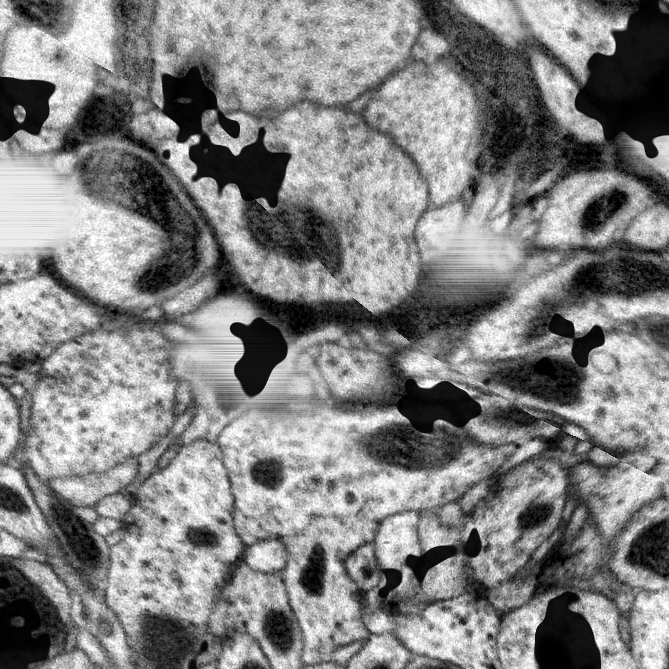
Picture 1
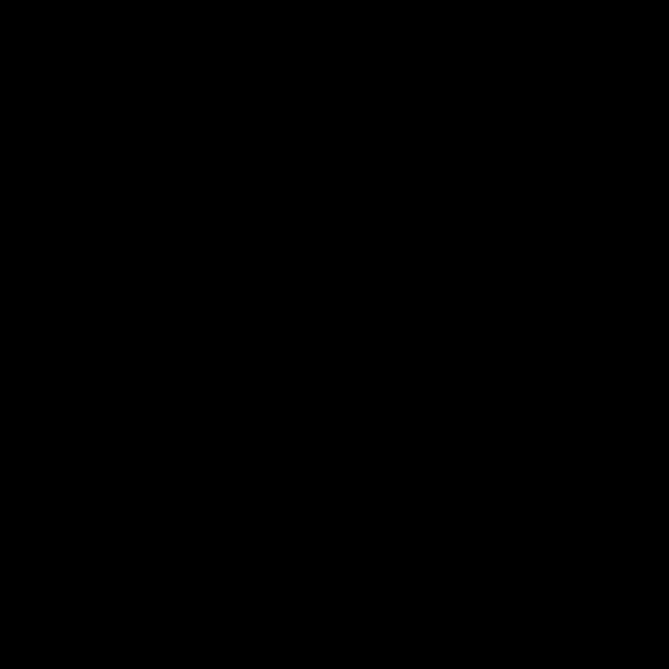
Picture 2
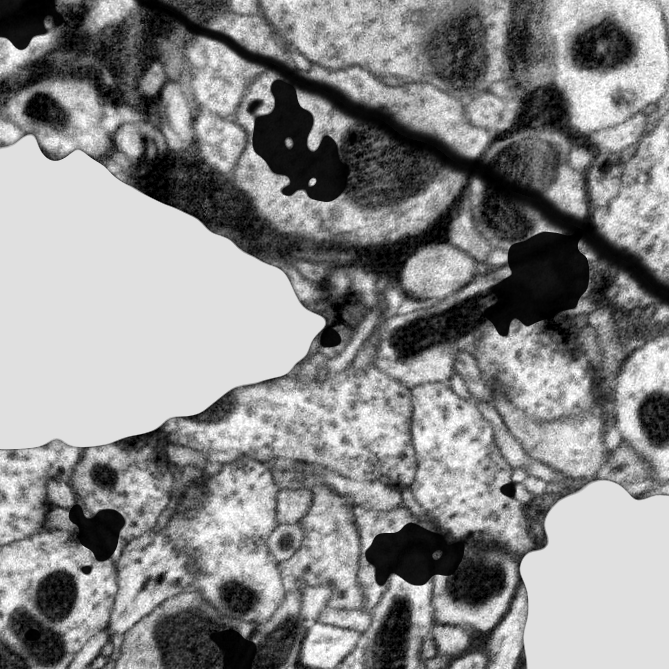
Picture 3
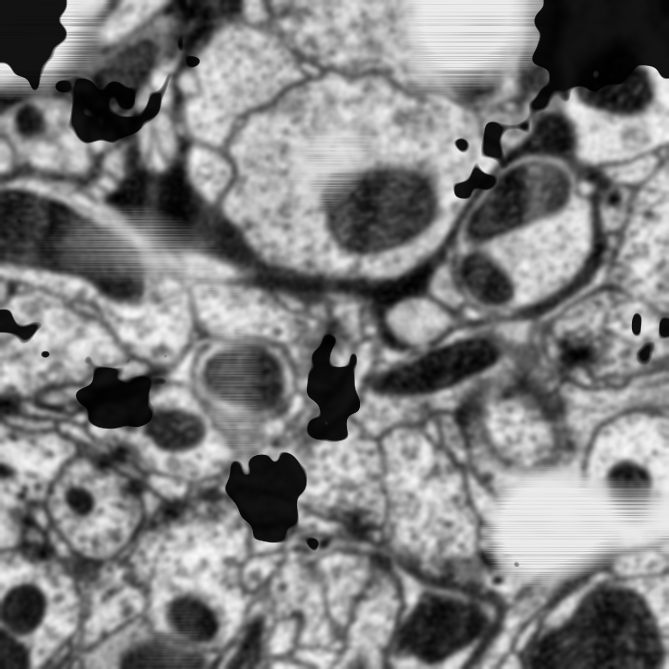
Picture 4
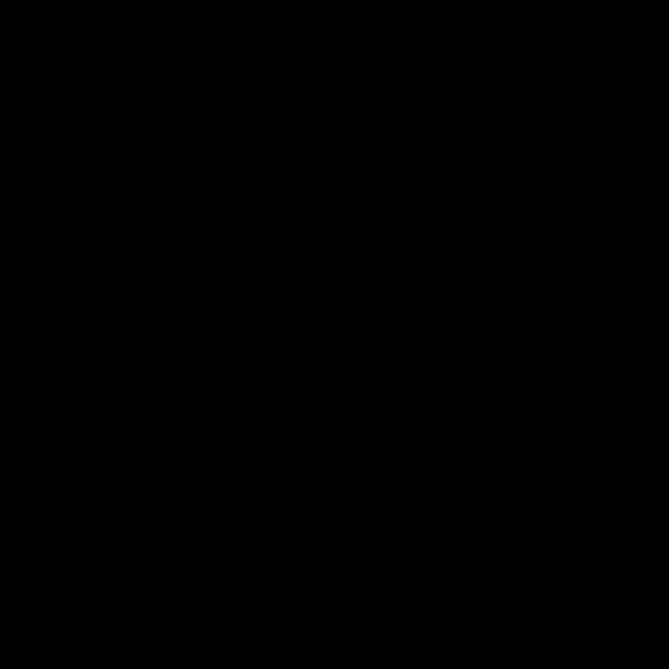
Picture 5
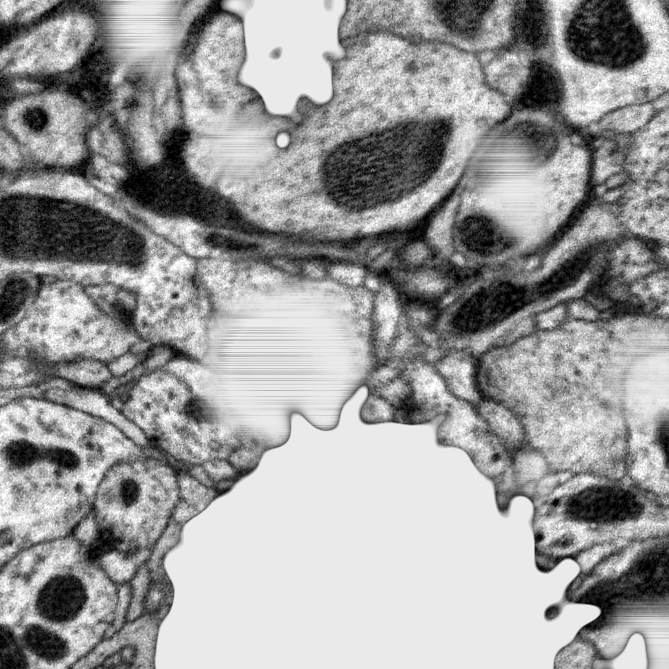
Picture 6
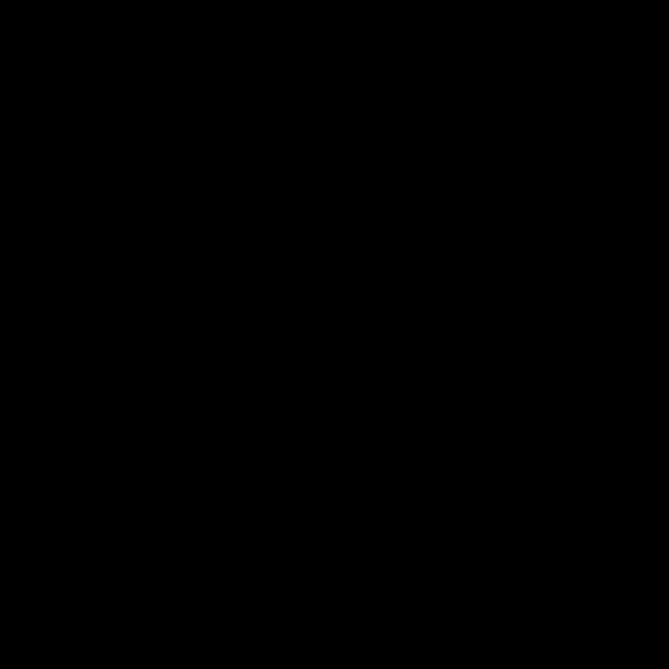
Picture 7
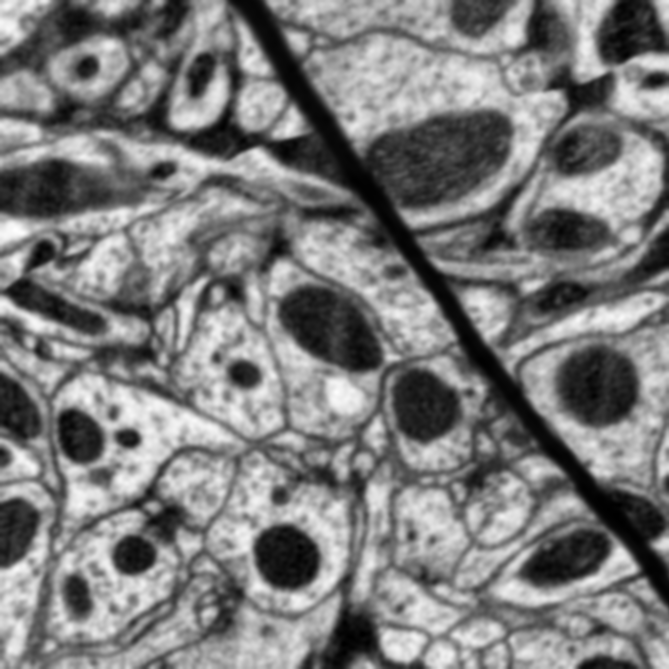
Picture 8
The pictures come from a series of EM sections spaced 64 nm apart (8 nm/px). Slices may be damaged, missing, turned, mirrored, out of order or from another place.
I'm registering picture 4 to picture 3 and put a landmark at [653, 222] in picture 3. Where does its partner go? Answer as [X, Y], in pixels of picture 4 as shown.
[658, 252]

